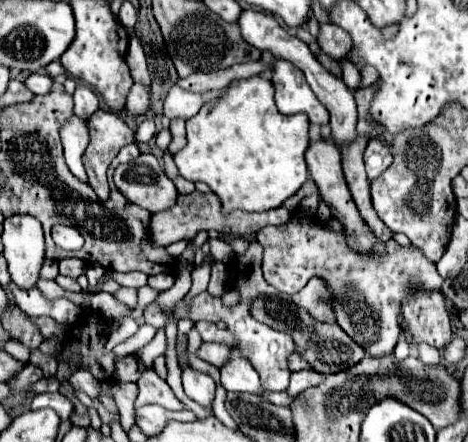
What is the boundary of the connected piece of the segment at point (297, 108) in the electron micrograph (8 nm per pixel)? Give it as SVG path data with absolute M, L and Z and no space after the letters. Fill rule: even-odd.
M277 59L273 65L273 85L275 85L275 103L281 113L305 113L313 125L329 123L329 111L315 99L315 93L305 81L303 71L293 63Z

